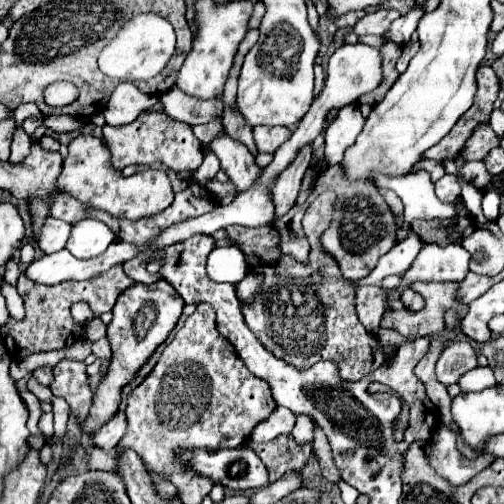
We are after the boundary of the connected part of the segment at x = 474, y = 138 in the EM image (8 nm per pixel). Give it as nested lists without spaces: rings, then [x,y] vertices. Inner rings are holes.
[[[482,122],[476,126],[472,136],[468,138],[461,155],[464,156],[465,161],[482,160],[496,146],[500,146],[498,134],[492,130],[490,124]]]

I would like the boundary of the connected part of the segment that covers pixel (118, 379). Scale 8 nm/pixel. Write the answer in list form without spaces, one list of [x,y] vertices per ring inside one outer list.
[[[160,278],[154,284],[134,284],[118,296],[116,306],[112,310],[114,318],[108,324],[112,360],[110,360],[106,378],[100,382],[96,390],[96,402],[92,406],[92,414],[88,414],[88,430],[96,432],[108,418],[112,418],[112,414],[118,410],[118,404],[120,404],[122,386],[126,386],[132,380],[138,368],[168,338],[170,330],[176,326],[182,314],[182,308],[184,308],[184,300],[166,278]]]

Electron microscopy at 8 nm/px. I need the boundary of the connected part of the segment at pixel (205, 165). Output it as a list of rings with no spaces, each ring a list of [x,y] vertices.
[[[208,154],[208,156],[204,158],[204,162],[200,164],[200,168],[192,174],[192,180],[204,186],[208,180],[212,180],[212,178],[216,176],[218,170],[220,170],[220,162],[218,162],[218,158],[216,158],[214,154]]]

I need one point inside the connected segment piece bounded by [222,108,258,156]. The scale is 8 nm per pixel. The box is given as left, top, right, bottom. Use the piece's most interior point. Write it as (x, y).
(234, 125)

